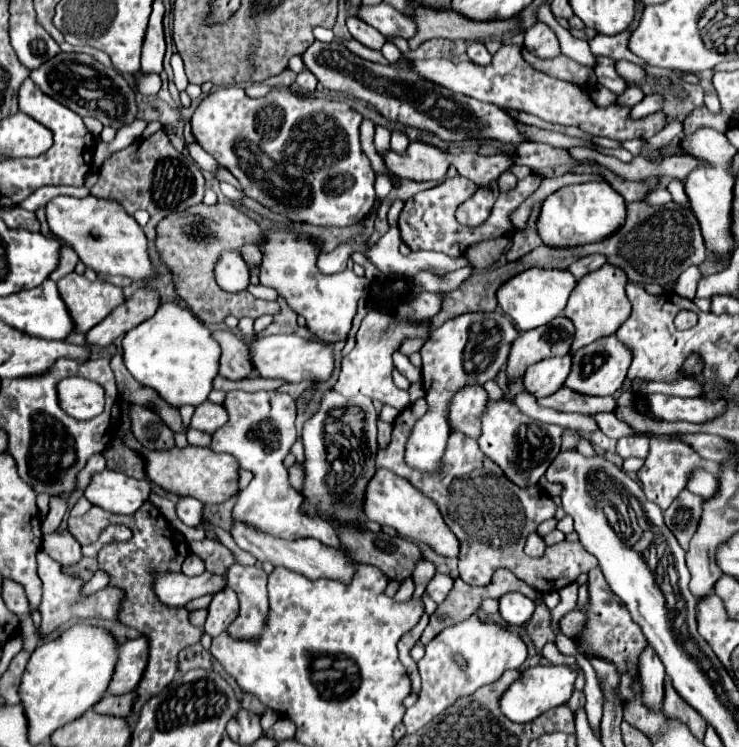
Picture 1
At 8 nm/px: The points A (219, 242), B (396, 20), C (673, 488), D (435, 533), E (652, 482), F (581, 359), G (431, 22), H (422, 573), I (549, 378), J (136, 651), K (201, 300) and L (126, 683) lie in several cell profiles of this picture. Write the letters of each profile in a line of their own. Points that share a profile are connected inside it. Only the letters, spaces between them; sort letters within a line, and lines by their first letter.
A K
B
C E
D
F
G
H
I
J L

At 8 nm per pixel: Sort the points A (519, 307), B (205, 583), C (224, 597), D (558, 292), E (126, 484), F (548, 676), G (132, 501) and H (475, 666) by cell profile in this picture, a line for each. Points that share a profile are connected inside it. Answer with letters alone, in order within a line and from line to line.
A D
B
C
E G
F
H

